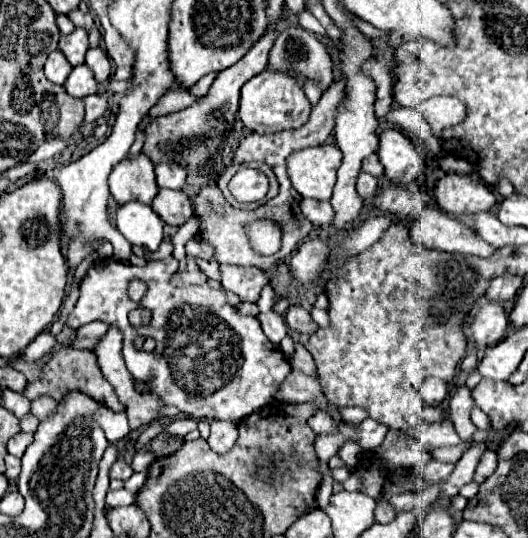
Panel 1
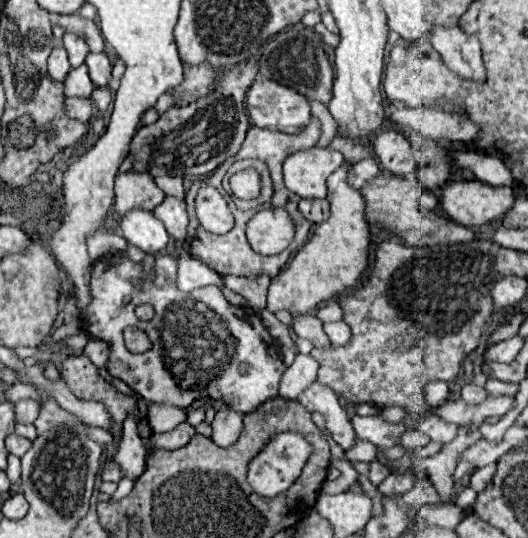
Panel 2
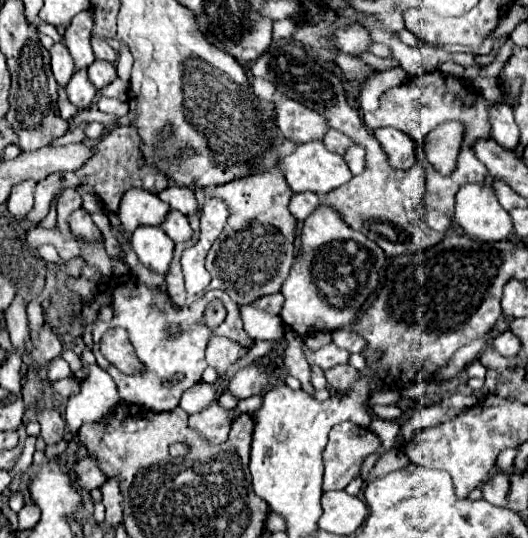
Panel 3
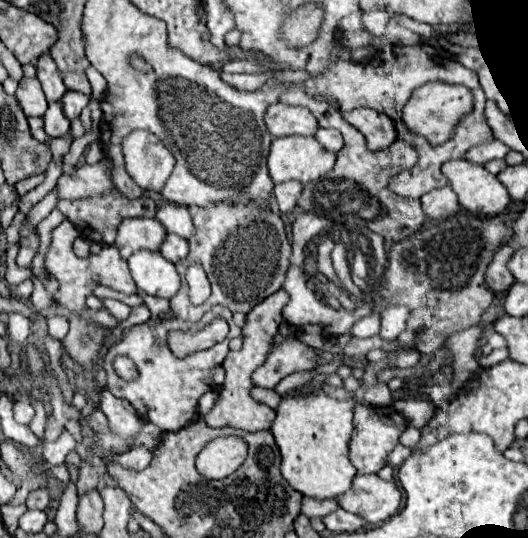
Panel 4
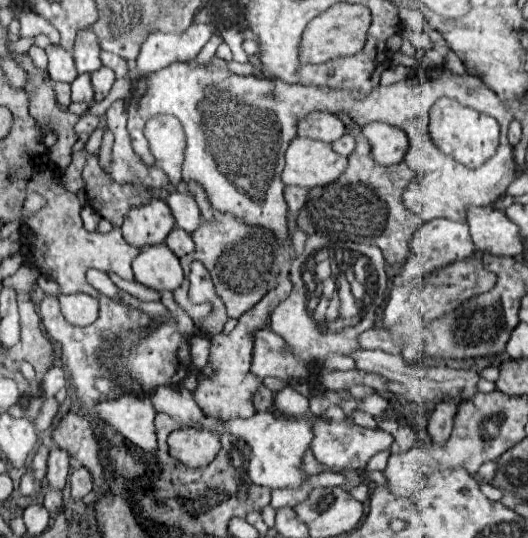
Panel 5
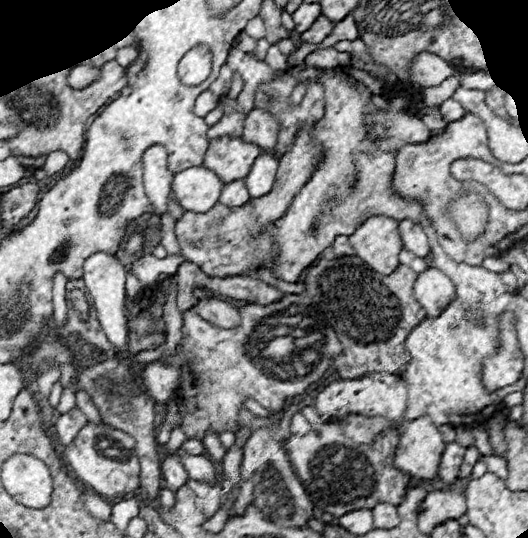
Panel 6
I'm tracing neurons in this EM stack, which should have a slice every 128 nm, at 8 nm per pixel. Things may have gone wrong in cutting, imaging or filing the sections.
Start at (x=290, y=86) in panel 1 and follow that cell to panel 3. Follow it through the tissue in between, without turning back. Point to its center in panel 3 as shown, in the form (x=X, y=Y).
(x=299, y=125)

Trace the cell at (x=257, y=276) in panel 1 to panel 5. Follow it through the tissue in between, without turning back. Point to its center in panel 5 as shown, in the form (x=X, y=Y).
(x=229, y=395)

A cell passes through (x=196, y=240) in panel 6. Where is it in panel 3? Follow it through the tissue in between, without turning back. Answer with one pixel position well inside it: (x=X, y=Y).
(x=252, y=259)

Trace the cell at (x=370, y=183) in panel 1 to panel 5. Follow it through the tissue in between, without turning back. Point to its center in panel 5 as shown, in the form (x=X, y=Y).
(x=345, y=146)

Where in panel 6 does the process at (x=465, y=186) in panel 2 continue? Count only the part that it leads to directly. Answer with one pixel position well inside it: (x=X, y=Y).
(x=421, y=443)

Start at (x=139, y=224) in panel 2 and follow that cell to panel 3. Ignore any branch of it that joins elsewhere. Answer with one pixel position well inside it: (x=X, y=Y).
(x=154, y=250)

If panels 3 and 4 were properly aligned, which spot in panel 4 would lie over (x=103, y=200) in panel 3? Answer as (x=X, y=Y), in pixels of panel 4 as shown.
(x=94, y=226)

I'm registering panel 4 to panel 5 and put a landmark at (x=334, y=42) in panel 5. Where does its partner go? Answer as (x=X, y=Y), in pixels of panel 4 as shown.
(x=298, y=34)

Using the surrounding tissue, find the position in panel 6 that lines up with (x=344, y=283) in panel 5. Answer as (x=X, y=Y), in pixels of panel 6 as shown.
(x=299, y=342)

